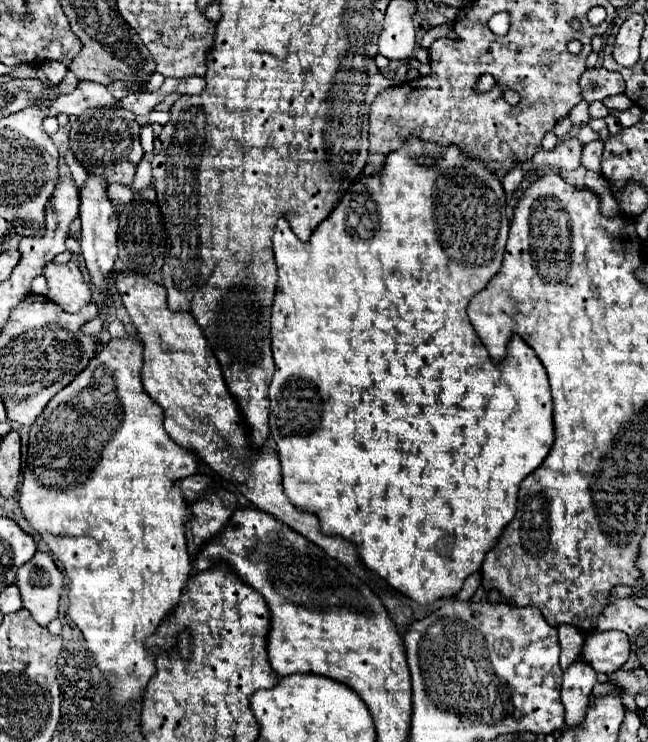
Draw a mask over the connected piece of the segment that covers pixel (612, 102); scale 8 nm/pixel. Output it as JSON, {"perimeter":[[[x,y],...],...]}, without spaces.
{"perimeter":[[[620,94],[620,96],[610,96],[608,100],[602,100],[602,104],[608,108],[608,110],[628,110],[632,106],[632,102],[628,100],[626,94]]]}

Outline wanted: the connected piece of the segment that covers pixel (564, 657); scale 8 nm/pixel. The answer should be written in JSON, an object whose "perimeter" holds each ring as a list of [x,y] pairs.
{"perimeter":[[[562,624],[558,628],[558,636],[560,636],[560,646],[562,646],[562,654],[560,654],[560,668],[566,670],[580,654],[580,648],[584,644],[584,634],[568,624]]]}

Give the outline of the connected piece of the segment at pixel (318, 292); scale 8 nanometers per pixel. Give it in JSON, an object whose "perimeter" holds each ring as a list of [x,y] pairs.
{"perimeter":[[[410,138],[400,150],[386,158],[382,174],[358,178],[334,212],[316,228],[308,244],[296,238],[286,220],[278,220],[272,238],[278,282],[270,318],[270,338],[276,362],[276,372],[270,382],[270,436],[278,446],[282,486],[288,500],[298,510],[316,514],[322,534],[342,536],[344,540],[354,542],[362,564],[384,578],[394,590],[428,606],[438,598],[456,596],[464,580],[480,570],[486,552],[496,546],[504,528],[516,514],[520,482],[548,456],[554,444],[554,422],[548,376],[532,348],[528,344],[524,346],[522,340],[514,336],[508,344],[506,360],[496,366],[466,314],[472,296],[476,296],[502,266],[508,238],[508,212],[500,178],[486,170],[480,160],[468,158],[468,154],[460,152],[456,146],[446,148],[442,160],[436,160],[432,168],[420,166],[416,158],[422,148],[424,144],[420,140]]]}

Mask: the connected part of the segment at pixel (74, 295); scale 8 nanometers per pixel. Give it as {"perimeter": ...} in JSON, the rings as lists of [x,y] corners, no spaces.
{"perimeter":[[[74,260],[66,264],[46,264],[44,276],[48,282],[48,300],[56,302],[66,312],[78,312],[92,300],[90,284],[84,280]]]}

